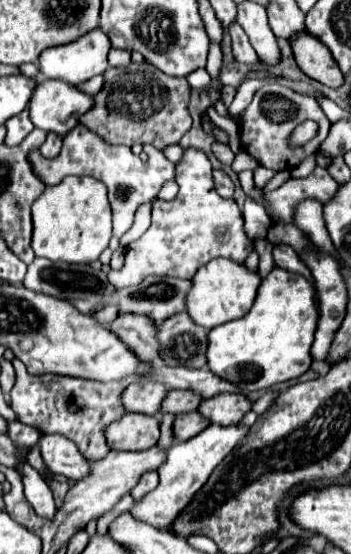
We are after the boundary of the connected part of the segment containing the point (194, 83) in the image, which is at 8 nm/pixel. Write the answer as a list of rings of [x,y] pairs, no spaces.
[[[197,69],[197,71],[187,75],[187,81],[189,81],[189,85],[193,89],[205,89],[209,87],[211,77],[209,77],[209,73],[205,69]]]

